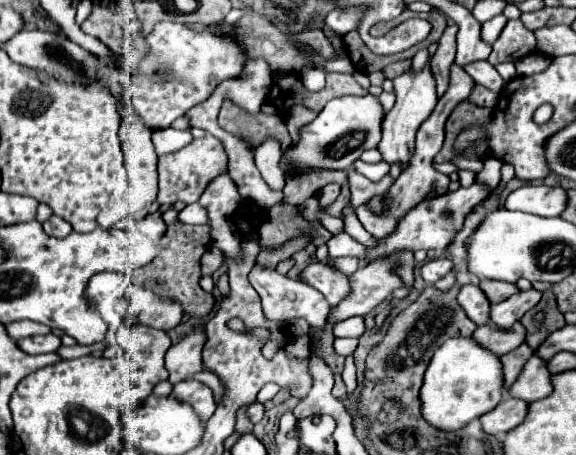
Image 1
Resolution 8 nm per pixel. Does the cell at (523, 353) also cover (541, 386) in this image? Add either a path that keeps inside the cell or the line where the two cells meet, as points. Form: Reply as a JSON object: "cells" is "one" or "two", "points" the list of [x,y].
{"cells":"two","points":[[506,391],[516,382],[518,375],[521,375],[522,367],[525,367],[525,364],[534,353]]}

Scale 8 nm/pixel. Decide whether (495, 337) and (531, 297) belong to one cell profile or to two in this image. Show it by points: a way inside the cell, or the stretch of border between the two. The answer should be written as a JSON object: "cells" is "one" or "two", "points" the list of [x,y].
{"cells":"two","points":[[490,321],[494,325],[497,325],[499,328],[502,329],[510,328],[511,326],[513,326],[513,324],[515,324],[515,322],[521,321]]}

